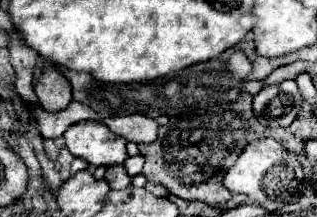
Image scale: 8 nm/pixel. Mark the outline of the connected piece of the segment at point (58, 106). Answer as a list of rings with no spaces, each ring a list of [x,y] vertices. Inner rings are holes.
[[[46,68],[42,72],[40,82],[36,84],[36,96],[46,112],[60,112],[72,102],[70,84],[56,68]]]

